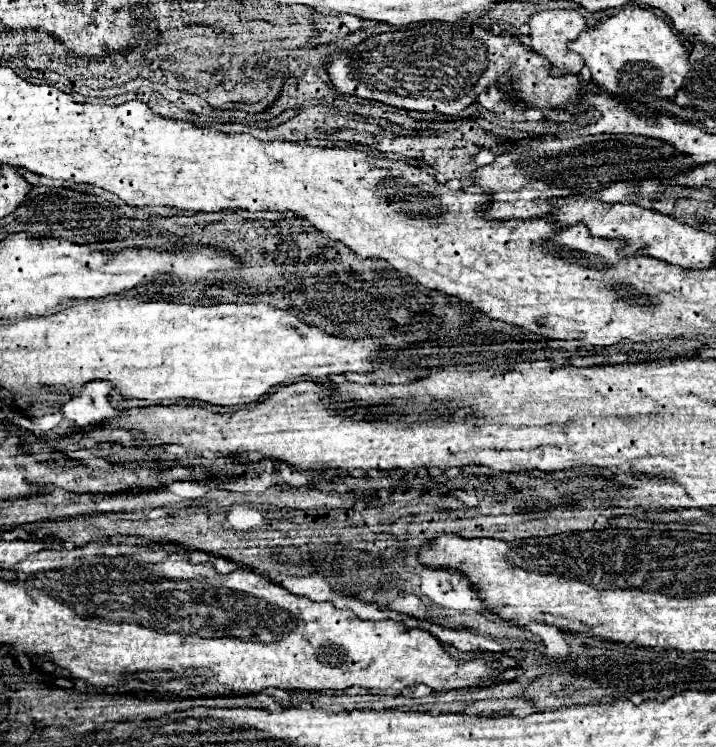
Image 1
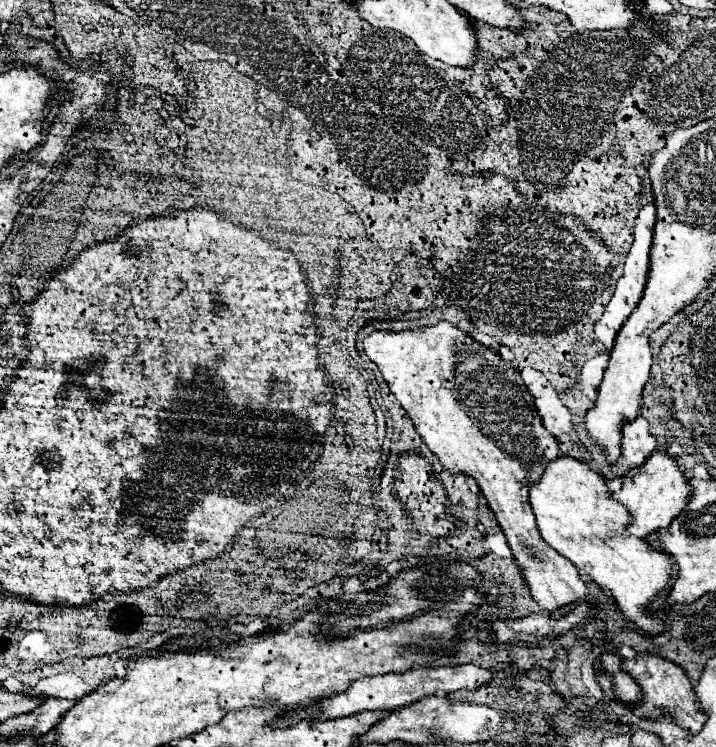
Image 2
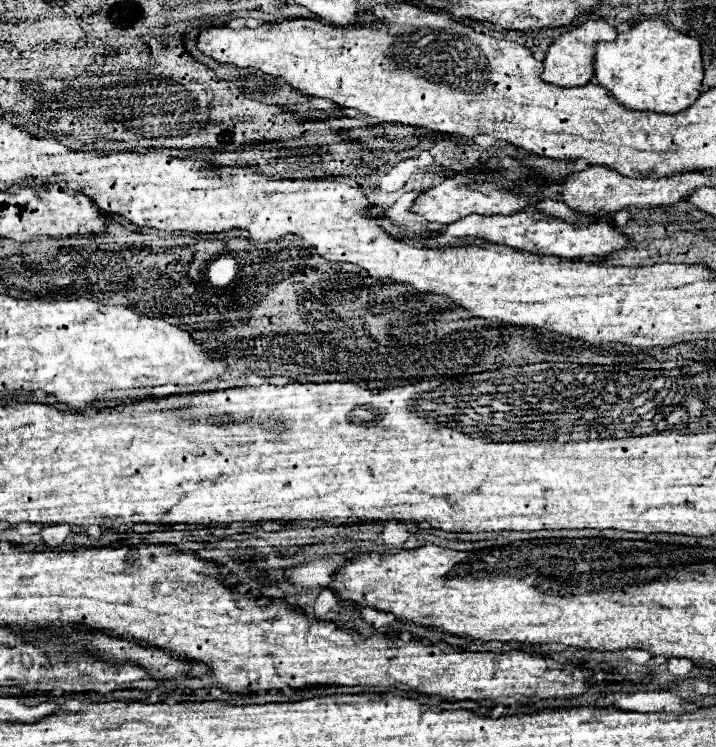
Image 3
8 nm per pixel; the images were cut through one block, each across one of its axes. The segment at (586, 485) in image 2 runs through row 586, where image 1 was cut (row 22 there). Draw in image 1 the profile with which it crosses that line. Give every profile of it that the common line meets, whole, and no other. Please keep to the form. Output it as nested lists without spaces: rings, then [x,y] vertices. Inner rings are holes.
[[[640,6],[622,8],[596,28],[582,32],[578,40],[568,44],[568,48],[584,58],[592,72],[592,80],[600,88],[624,100],[674,100],[690,70],[688,50],[682,46],[674,30],[652,10]]]

